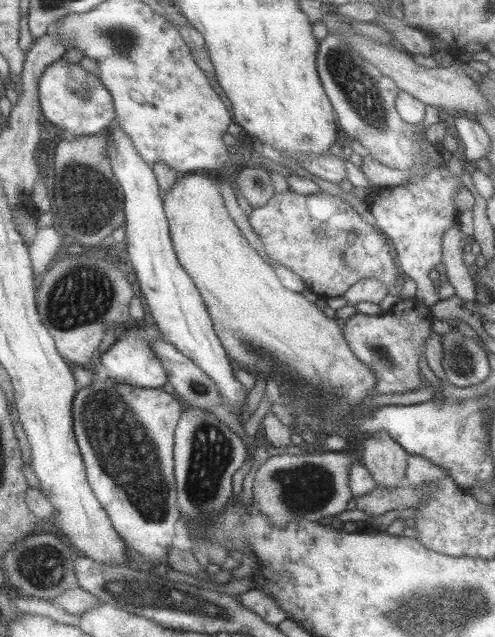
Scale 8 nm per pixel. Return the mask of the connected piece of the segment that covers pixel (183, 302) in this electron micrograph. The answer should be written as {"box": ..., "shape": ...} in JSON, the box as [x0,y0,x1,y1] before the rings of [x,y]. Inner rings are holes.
{"box":[106,124,244,410],"shape":[[[116,124],[108,127],[109,145],[106,148],[112,173],[122,188],[125,201],[125,239],[131,266],[139,283],[148,314],[156,323],[163,339],[182,355],[198,365],[206,377],[214,381],[226,406],[239,410],[244,403],[244,387],[234,378],[230,358],[224,352],[215,335],[212,321],[206,312],[198,290],[190,276],[178,263],[169,234],[169,225],[163,210],[161,189],[158,187],[150,165],[143,161],[134,149],[130,138]]]}

